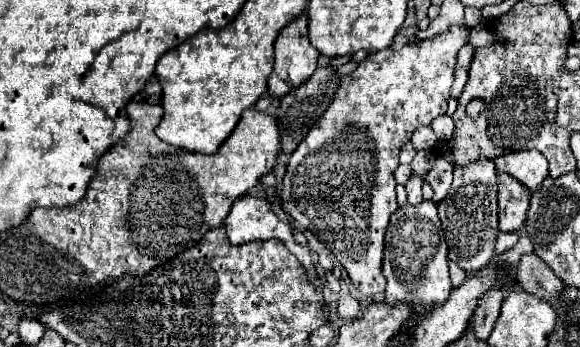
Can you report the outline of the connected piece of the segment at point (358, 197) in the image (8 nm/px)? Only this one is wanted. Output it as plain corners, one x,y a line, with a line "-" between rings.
452,26
446,34
410,42
400,50
386,48
370,54
352,74
342,78
324,114
288,158
280,192
282,208
298,226
312,232
338,258
352,284
368,298
382,294
386,288
386,278
382,276
382,250
388,220
398,208
394,170
400,164
400,148
410,142
412,132
418,126
430,124
434,118
446,114
456,52
468,42
468,34
468,26

